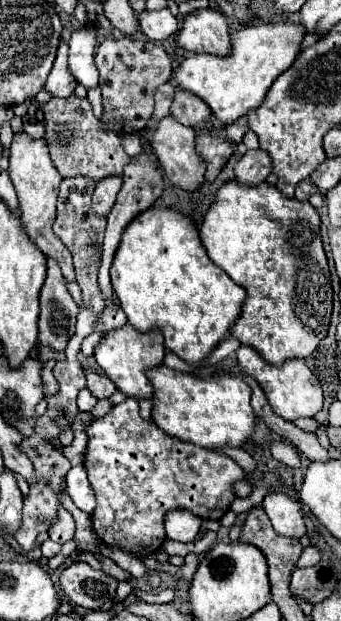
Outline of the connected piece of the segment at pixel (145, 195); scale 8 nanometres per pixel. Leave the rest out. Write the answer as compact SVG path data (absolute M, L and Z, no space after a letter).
M143 140L143 144L145 144L143 154L135 156L135 158L129 162L129 166L125 166L125 172L123 172L123 188L121 188L121 192L117 194L117 202L115 202L115 206L111 208L109 216L107 216L107 232L105 232L105 240L103 240L103 256L101 256L99 278L97 278L101 296L103 296L107 308L113 308L113 306L115 306L115 304L113 304L113 288L111 288L111 282L109 282L109 268L111 268L113 256L115 256L115 252L117 252L117 246L119 246L119 242L121 242L121 234L125 232L125 228L129 226L129 222L131 222L137 214L141 214L141 212L145 212L149 206L153 206L155 200L157 200L157 198L161 196L161 192L163 192L163 172L155 168L155 166L157 166L155 156L153 156L153 154L147 154L149 146L147 146L145 140Z

